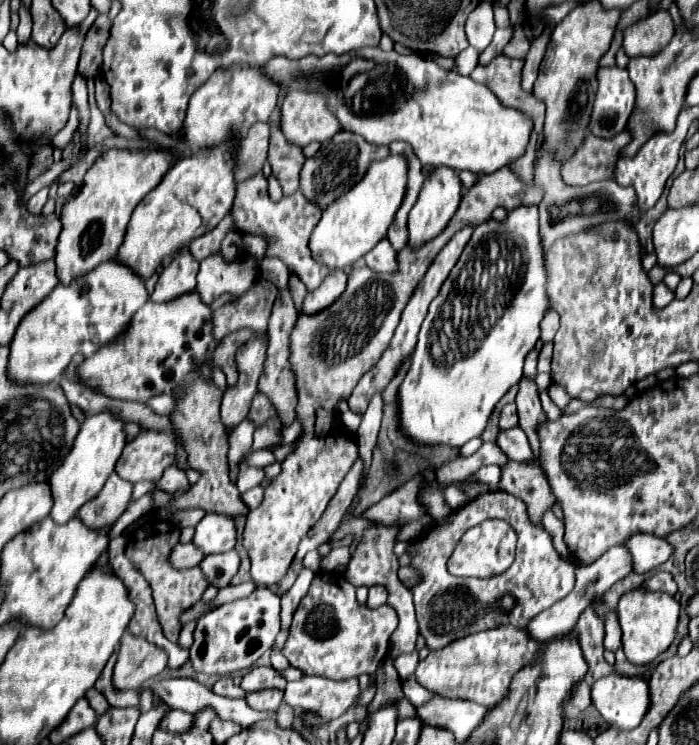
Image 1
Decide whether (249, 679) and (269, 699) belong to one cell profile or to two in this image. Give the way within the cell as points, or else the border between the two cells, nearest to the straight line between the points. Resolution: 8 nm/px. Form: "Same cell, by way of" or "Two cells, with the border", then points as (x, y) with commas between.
Two cells, with the border (246, 693), (253, 693), (266, 689), (284, 691)

